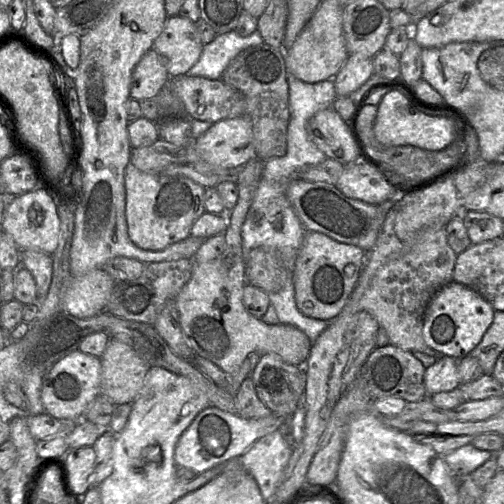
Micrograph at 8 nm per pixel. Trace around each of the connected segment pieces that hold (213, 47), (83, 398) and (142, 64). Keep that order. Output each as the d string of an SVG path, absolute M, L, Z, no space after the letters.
M257 30L246 37L235 31L218 34L212 42L203 45L198 61L185 75L219 80L233 58L241 51L261 43L263 39Z
M76 349L56 362L43 377L41 401L45 413L57 419L82 419L88 405L101 394L100 381L100 358Z
M151 49L134 67L129 96L137 101L156 99L168 81L163 59Z

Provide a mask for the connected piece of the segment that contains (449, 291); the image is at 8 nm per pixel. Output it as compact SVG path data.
M452 281L439 289L429 302L423 316L423 339L438 355L460 359L481 341L493 321L495 310L474 289Z

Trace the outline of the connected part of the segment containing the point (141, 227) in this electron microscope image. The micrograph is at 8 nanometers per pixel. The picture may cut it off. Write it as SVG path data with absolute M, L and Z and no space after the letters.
M129 163L124 186L128 234L131 241L144 250L161 251L186 239L194 222L206 212L205 188L185 176L145 173Z

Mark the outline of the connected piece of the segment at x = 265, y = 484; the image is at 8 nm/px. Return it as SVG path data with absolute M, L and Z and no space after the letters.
M276 430L259 438L239 457L242 468L254 478L265 500L275 493L291 454L292 446Z

